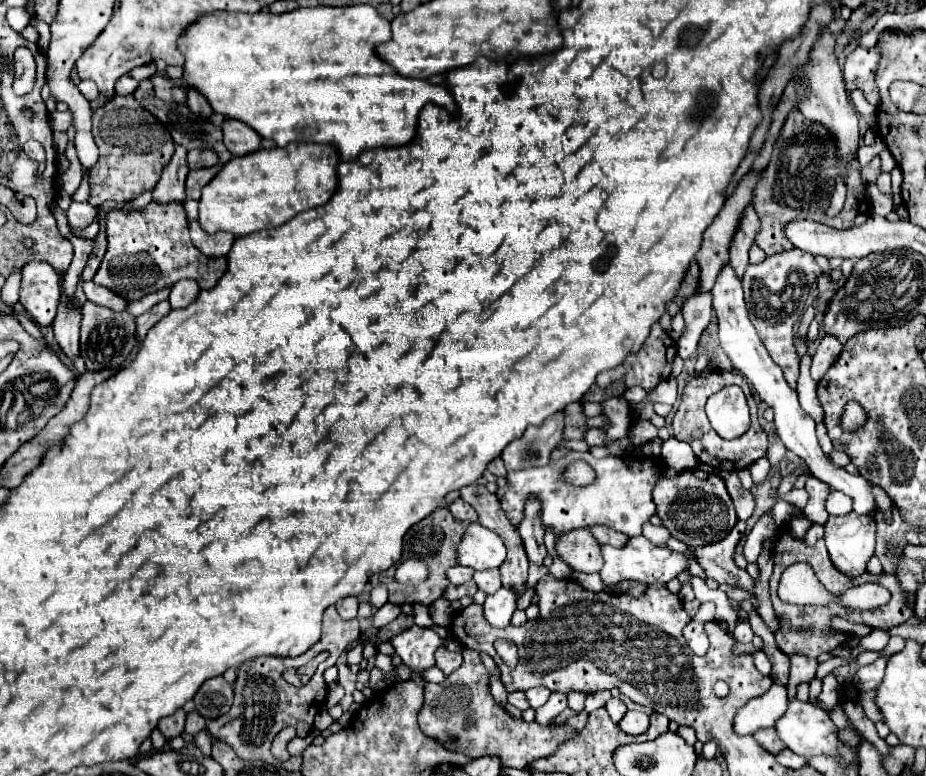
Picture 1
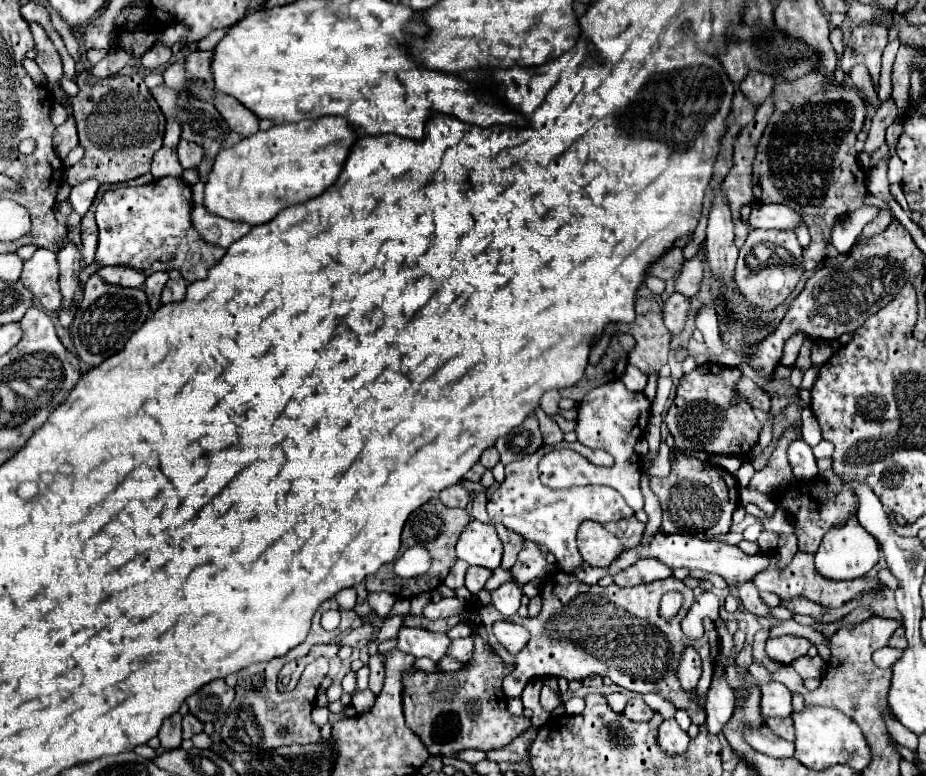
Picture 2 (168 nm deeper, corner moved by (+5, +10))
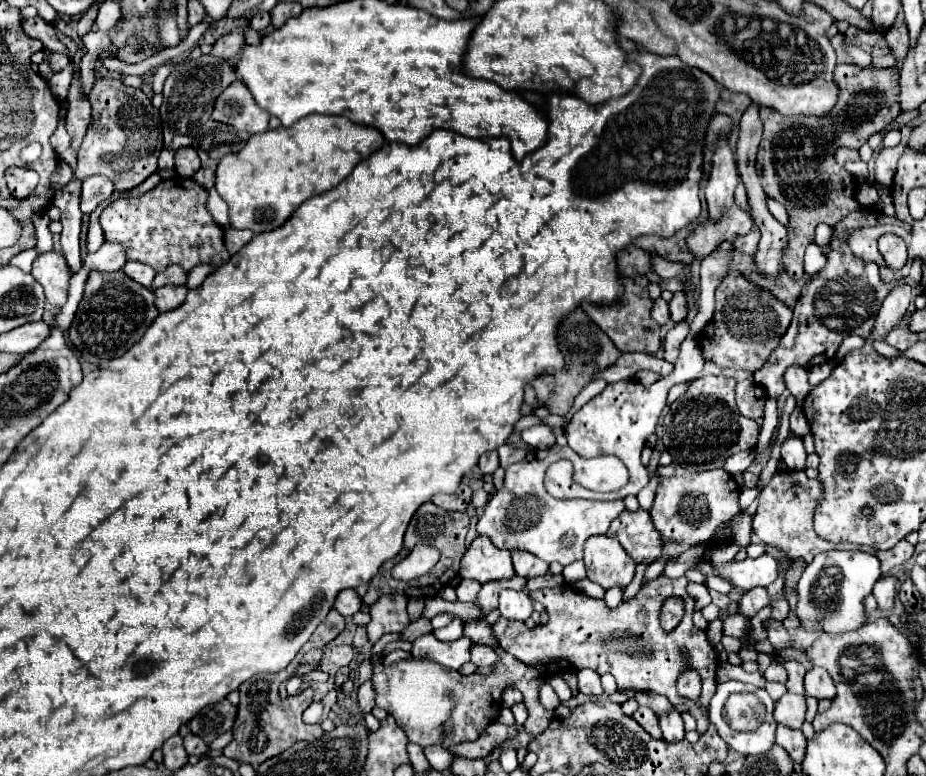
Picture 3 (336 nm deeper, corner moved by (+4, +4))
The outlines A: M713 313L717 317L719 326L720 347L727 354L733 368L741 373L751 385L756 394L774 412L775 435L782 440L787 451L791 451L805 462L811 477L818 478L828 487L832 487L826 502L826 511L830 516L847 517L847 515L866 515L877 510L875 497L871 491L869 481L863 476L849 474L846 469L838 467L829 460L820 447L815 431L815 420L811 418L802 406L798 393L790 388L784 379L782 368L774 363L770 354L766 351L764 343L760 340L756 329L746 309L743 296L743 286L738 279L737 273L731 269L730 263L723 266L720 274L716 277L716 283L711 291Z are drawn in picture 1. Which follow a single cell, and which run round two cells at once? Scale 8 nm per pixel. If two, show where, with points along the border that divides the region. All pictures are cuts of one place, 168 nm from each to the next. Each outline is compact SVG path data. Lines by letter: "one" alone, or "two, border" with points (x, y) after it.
A: two, border (832, 489), (842, 491), (850, 498), (853, 513)

